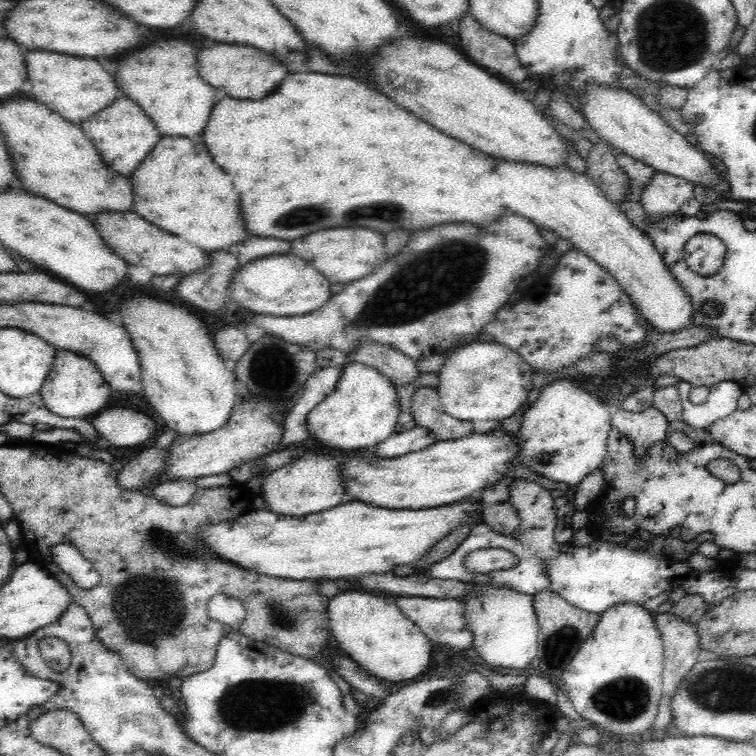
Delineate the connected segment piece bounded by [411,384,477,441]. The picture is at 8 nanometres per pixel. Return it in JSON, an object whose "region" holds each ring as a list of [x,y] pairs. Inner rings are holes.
{"region":[[[424,384],[412,394],[411,413],[415,426],[423,426],[436,441],[456,440],[472,432],[473,421],[458,420],[444,412],[434,385]]]}

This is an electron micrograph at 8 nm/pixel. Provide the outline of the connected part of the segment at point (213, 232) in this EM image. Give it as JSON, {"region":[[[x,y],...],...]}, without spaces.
{"region":[[[160,138],[150,156],[132,174],[132,210],[158,228],[212,253],[244,242],[248,232],[240,218],[240,202],[232,176],[214,164],[202,138]]]}

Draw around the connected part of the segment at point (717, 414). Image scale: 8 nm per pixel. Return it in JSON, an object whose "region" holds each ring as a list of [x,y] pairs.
{"region":[[[722,380],[710,387],[706,403],[695,404],[688,399],[691,389],[689,384],[680,384],[677,389],[683,406],[682,420],[704,431],[720,418],[732,414],[736,410],[738,397],[743,394],[742,387],[737,382]]]}

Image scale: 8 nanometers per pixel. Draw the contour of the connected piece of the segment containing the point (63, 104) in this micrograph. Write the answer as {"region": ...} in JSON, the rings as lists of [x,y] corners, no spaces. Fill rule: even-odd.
{"region":[[[36,49],[25,56],[27,79],[32,83],[30,97],[62,118],[81,125],[118,99],[118,86],[112,74],[108,74],[94,58],[76,58],[54,51]]]}

